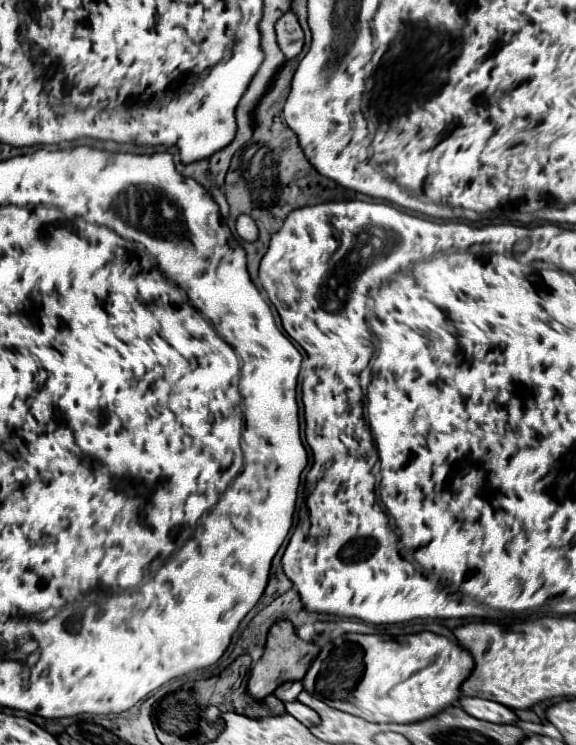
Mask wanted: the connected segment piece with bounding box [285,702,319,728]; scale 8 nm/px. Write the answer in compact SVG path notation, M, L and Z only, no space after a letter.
M289 702L289 704L285 704L285 710L287 710L293 718L297 718L301 724L305 724L307 728L319 724L317 712L313 712L311 708L307 708L307 706L301 704L301 702Z

